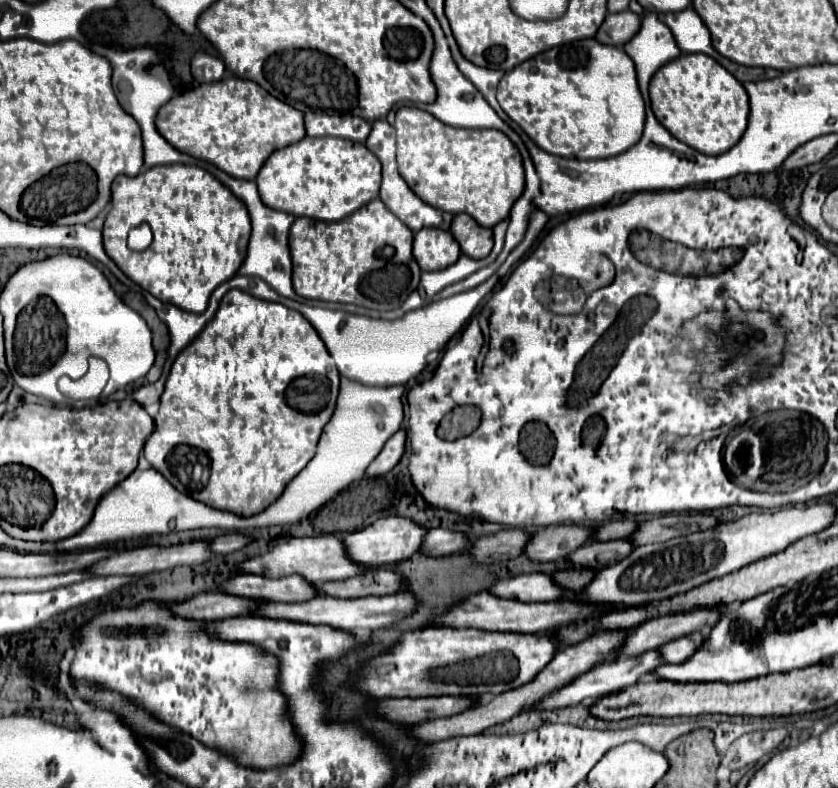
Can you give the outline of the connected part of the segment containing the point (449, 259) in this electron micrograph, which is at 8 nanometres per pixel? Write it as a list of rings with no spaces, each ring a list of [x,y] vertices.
[[[421,229],[415,233],[413,255],[421,271],[441,271],[459,259],[461,249],[449,231]]]

